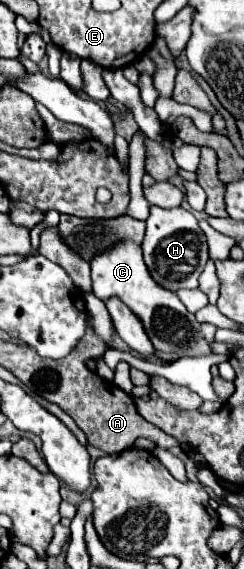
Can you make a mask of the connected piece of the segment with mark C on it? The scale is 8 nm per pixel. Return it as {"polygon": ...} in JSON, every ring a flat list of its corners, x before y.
{"polygon":[[120,240,114,246,106,248,98,256,90,260,92,266,92,290,94,294,104,300,116,294,132,312,142,320,152,344,160,352,178,352,182,356,206,356,210,354,208,342,200,334,200,324,186,310,186,306,180,302,180,298,164,290,162,286,156,286,152,276,148,274,148,268,142,260,140,244,130,240]]}

